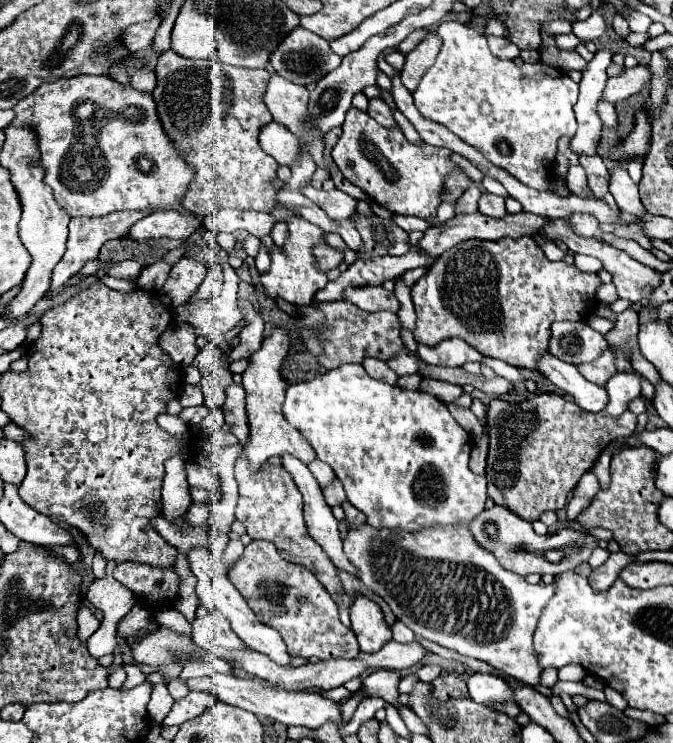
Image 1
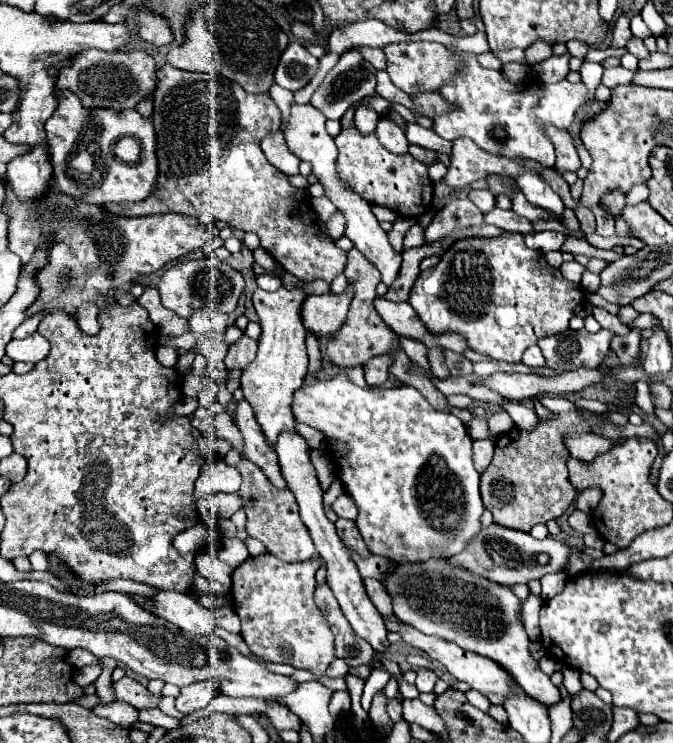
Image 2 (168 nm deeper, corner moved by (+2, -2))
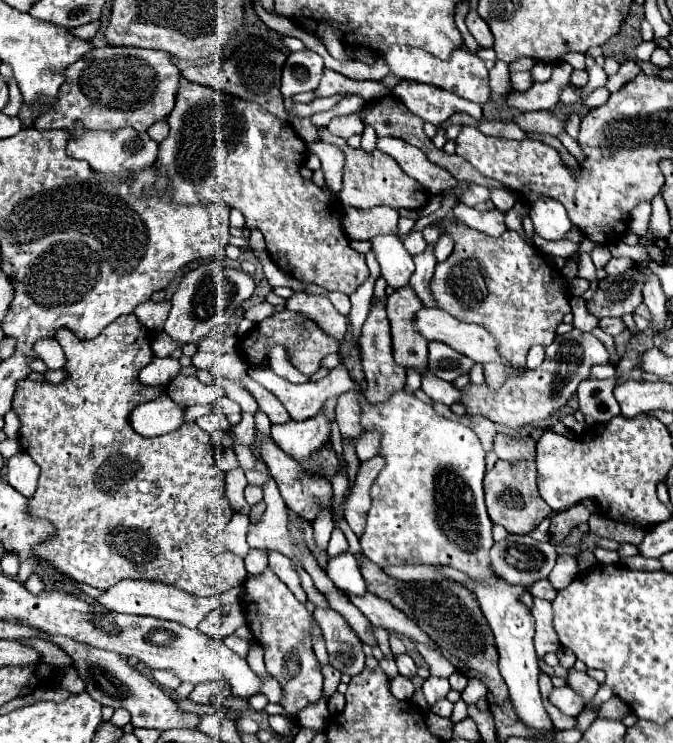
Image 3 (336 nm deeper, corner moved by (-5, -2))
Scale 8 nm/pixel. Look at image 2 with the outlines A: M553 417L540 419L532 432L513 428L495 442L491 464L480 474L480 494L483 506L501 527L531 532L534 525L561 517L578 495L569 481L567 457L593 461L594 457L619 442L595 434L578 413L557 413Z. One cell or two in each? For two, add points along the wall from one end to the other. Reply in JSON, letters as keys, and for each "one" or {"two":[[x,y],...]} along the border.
{"A":{"two":[[593,432],[567,432],[562,437],[562,442],[570,455]]}}

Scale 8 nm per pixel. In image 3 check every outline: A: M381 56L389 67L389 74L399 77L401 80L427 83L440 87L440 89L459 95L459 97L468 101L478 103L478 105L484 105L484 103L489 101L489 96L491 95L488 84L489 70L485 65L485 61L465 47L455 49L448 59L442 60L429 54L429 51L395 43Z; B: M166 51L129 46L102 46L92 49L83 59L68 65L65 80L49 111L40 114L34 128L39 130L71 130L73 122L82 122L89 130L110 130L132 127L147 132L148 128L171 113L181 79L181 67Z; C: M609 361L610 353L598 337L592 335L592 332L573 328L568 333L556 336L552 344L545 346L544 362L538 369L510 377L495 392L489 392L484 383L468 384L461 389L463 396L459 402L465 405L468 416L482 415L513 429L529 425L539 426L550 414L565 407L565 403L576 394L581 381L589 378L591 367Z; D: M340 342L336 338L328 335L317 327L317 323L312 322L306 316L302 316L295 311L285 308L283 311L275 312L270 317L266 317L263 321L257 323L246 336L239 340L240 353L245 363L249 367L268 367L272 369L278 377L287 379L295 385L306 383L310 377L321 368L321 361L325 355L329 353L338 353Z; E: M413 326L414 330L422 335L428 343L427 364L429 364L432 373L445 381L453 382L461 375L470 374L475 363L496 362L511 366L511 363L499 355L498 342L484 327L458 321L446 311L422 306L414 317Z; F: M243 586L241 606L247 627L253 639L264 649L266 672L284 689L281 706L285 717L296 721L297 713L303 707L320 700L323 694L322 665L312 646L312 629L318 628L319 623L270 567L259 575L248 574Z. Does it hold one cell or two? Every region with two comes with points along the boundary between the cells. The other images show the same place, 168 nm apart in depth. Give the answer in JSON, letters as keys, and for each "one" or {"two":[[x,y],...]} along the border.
{"A":"one","B":"one","C":"one","D":{"two":[[268,367],[268,350],[275,343],[279,343],[287,352],[288,360],[309,378]]},"E":{"two":[[428,344],[432,341],[443,342],[475,362]]},"F":"one"}

